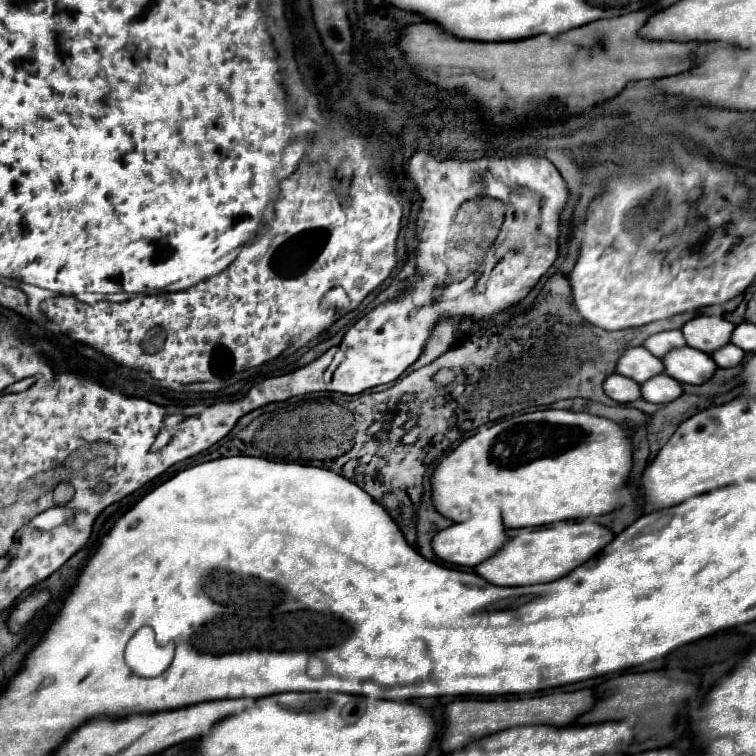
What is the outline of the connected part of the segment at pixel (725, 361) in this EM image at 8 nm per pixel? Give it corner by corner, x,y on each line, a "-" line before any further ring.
726,344
726,346
718,348
716,352
712,352
710,356
720,368
732,368
732,366
738,366
742,362
744,352
740,348
736,348
734,344

